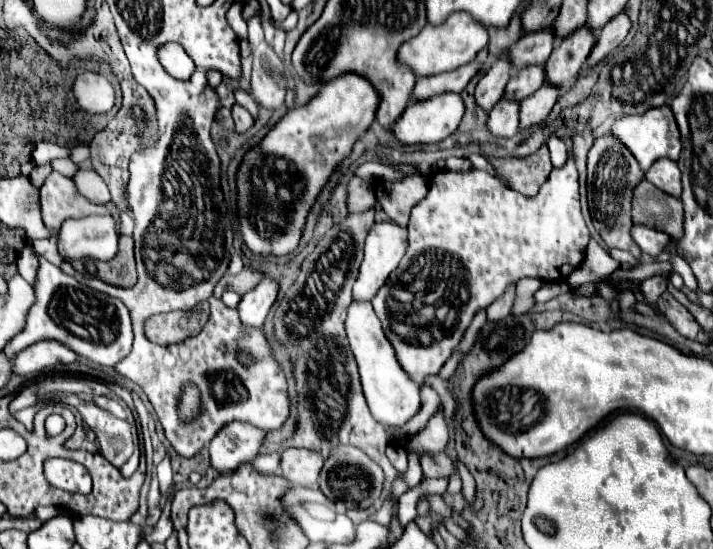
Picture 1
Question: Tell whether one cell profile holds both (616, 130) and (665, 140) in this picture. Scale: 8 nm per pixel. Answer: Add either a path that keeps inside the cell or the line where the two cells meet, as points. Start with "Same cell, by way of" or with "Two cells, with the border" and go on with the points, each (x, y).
Same cell, by way of (641, 135)

